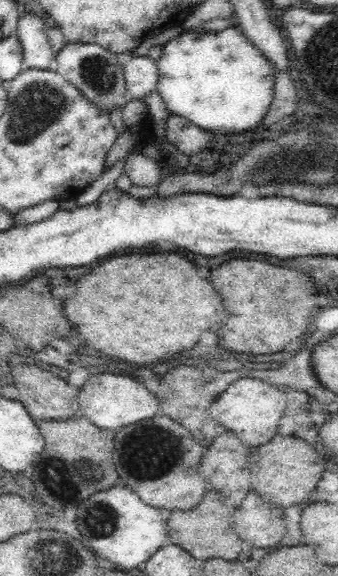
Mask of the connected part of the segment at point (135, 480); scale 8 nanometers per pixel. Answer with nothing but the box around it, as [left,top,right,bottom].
[113,416,205,510]

